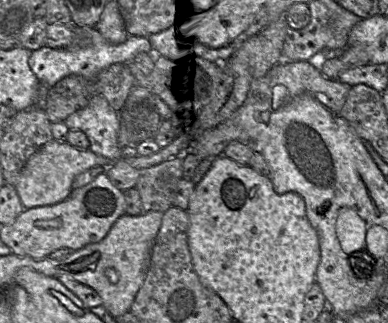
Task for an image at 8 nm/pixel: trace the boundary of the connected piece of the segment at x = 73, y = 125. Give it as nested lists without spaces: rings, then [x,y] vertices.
[[[94,95],[88,105],[64,121],[69,130],[80,130],[89,139],[89,149],[96,155],[117,161],[121,158],[118,145],[119,114],[101,95]]]

